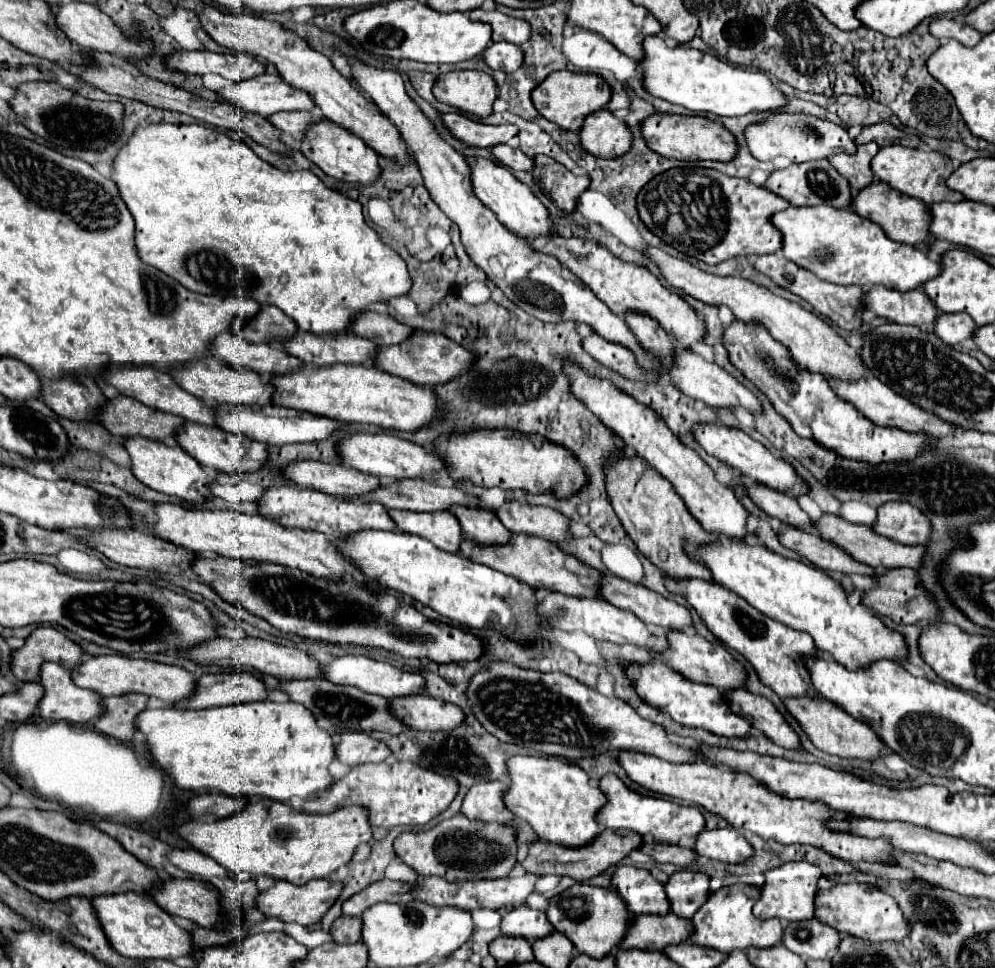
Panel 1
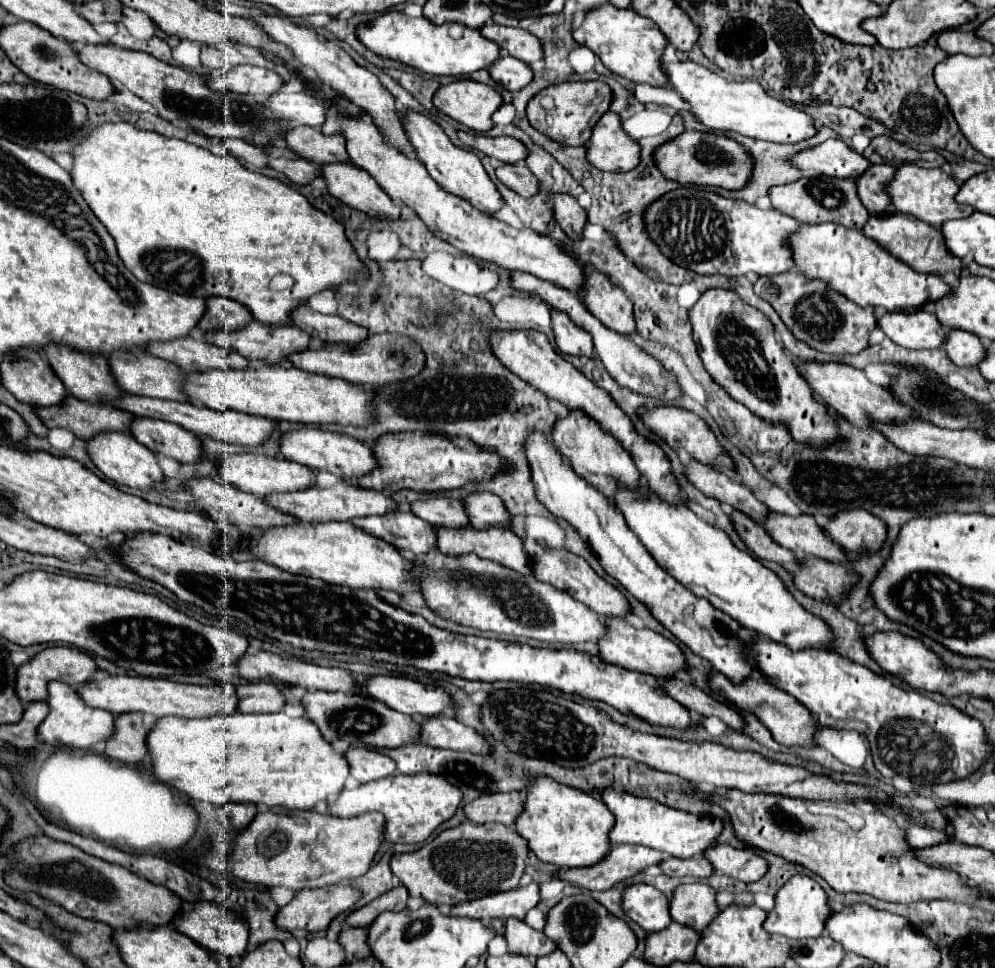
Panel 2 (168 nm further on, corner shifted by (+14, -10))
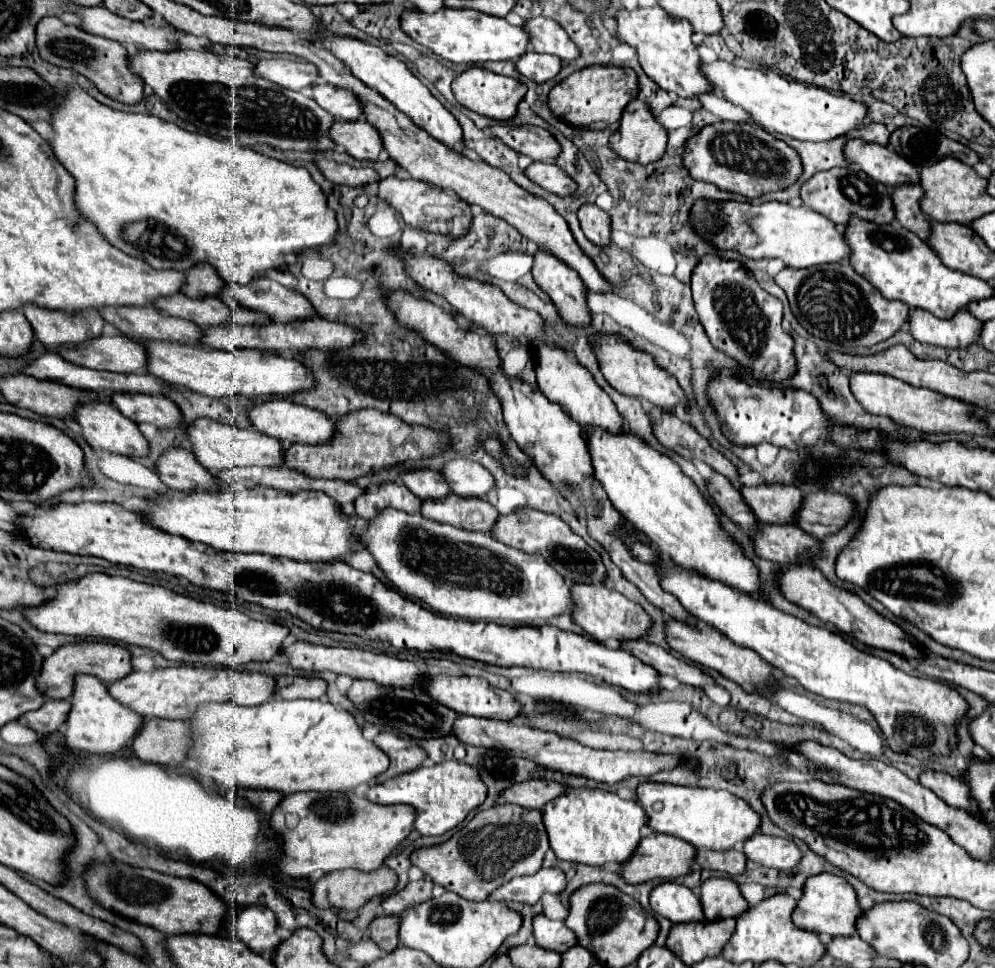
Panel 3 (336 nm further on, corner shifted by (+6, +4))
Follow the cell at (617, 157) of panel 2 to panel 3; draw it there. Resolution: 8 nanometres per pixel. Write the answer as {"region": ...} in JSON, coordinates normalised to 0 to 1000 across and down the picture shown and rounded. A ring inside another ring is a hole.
{"region":[[[634,103],[622,124],[622,145],[614,147],[614,155],[632,167],[652,169],[666,161],[670,134],[658,126],[650,107]]]}

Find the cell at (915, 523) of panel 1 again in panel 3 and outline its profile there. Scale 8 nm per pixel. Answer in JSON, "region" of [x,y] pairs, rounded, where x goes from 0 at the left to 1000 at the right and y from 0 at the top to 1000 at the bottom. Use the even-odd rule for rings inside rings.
{"region":[[[819,508],[817,512],[809,512],[807,525],[801,531],[801,543],[813,550],[815,554],[827,558],[831,552],[843,550],[859,533],[859,529],[861,529],[861,521],[853,517],[853,512],[845,512],[841,508]]]}

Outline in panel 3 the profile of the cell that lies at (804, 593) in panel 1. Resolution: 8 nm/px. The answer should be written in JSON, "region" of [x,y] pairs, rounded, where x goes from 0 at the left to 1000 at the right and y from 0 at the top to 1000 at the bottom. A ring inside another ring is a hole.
{"region":[[[604,442],[590,444],[590,461],[598,492],[616,523],[658,560],[664,574],[674,576],[680,585],[701,591],[711,599],[723,599],[753,616],[763,614],[763,587],[749,574],[747,564],[725,543],[723,533],[698,498],[672,471],[638,455],[632,446],[616,450]]]}

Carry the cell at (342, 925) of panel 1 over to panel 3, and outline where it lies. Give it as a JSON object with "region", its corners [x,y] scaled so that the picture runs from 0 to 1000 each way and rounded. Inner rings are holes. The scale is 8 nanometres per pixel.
{"region":[[[379,946],[373,950],[369,959],[371,969],[385,983],[393,983],[399,977],[399,955],[401,955],[401,946]]]}

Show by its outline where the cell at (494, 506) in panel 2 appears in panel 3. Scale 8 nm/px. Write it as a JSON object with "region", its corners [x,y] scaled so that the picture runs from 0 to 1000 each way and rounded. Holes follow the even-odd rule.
{"region":[[[453,475],[445,483],[447,496],[451,496],[453,506],[465,514],[489,514],[489,508],[497,504],[497,494],[479,477]]]}

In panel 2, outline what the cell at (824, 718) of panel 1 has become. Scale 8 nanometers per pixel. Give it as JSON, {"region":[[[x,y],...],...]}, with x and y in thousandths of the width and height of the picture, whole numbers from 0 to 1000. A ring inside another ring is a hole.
{"region":[[[717,694],[713,698],[713,711],[721,717],[725,717],[729,723],[733,723],[735,727],[739,727],[743,733],[751,733],[755,738],[759,738],[777,758],[777,762],[789,771],[795,769],[803,769],[803,771],[817,771],[817,754],[819,754],[819,744],[813,738],[813,733],[809,733],[809,729],[805,729],[805,725],[801,725],[801,721],[789,717],[787,713],[783,713],[781,709],[777,709],[773,702],[759,702],[759,700],[749,700],[749,705],[733,705],[733,700],[729,700],[725,694]]]}

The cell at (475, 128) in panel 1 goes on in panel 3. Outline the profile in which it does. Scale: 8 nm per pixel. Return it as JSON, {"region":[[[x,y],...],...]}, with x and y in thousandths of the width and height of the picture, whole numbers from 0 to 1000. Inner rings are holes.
{"region":[[[502,126],[491,130],[491,134],[512,153],[532,161],[534,165],[558,165],[562,157],[560,145],[548,132],[542,130],[514,130]]]}

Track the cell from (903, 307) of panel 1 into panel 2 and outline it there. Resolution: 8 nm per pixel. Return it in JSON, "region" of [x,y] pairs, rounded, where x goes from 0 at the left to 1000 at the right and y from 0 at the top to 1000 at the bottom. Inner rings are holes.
{"region":[[[926,318],[922,322],[891,322],[883,329],[883,339],[904,357],[916,362],[940,362],[950,353],[952,343],[940,326],[940,320]]]}

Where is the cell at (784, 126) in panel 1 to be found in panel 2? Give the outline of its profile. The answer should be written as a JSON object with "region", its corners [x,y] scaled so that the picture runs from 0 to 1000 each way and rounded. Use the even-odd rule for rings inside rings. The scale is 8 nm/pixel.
{"region":[[[831,145],[819,153],[807,155],[797,161],[797,169],[807,176],[819,176],[837,184],[863,184],[869,176],[873,176],[873,165],[855,155],[847,145]]]}

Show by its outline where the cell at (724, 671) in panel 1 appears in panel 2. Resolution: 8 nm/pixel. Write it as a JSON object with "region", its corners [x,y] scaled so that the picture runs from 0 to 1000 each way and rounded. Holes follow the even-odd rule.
{"region":[[[612,638],[608,640],[608,649],[610,653],[600,661],[600,669],[602,669],[602,680],[608,682],[610,686],[618,686],[630,692],[650,694],[658,700],[676,698],[680,692],[688,690],[688,678],[682,671],[682,667],[666,659],[664,655],[652,649],[640,649],[630,638]]]}

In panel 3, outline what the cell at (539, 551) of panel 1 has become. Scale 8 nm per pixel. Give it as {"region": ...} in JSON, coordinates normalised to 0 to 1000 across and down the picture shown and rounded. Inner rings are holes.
{"region":[[[451,510],[451,517],[439,517],[439,521],[425,519],[423,531],[435,539],[475,550],[495,550],[499,541],[497,523],[489,517],[465,517],[459,510]]]}

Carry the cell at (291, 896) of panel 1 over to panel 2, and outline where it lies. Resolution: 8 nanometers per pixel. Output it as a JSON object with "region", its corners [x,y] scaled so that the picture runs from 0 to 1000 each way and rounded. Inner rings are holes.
{"region":[[[335,913],[335,915],[327,915],[327,917],[307,917],[307,919],[301,919],[298,926],[280,940],[276,952],[280,959],[286,959],[290,963],[301,963],[301,961],[307,961],[307,963],[321,963],[321,961],[329,961],[331,955],[347,940],[355,938],[363,928],[363,921],[353,915],[353,913]]]}

